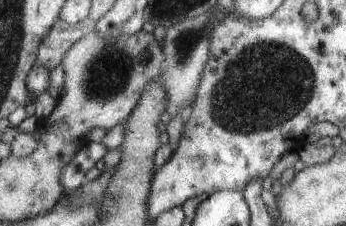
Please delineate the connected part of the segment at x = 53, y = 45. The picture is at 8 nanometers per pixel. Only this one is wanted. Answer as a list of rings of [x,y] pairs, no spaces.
[[[59,17],[49,37],[46,37],[40,47],[36,65],[47,67],[49,72],[53,71],[58,65],[62,66],[67,51],[77,41],[81,40],[85,35],[95,32],[96,29],[97,21],[92,18],[85,19],[81,23],[71,24]]]

